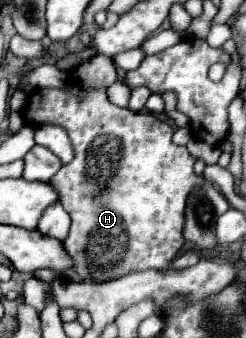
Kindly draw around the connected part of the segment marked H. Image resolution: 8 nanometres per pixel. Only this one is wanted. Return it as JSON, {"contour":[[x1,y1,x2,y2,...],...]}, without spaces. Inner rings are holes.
{"contour":[[63,87,63,89,39,89,35,93,31,93,31,99,27,101,25,107,22,110,23,116,27,124,41,125,41,123,57,123,61,127,67,129,67,135,73,143,73,149,75,149,75,159,67,165,63,165,63,169,57,173,57,177,53,177,51,185,61,193,61,205,65,207,65,211,69,213,71,217,71,231,69,231,69,237,65,239,63,247,65,247,65,253,71,257,73,261,73,271,83,279,83,281,111,281,111,279,119,279,127,273,133,273,133,271,147,271,147,269,157,269,157,271,165,271,171,267,171,261,173,257,177,255,177,251,181,249,183,245,183,223,185,223,185,203,187,203,187,195,191,195,191,191,195,191,197,187,201,187,201,177,197,177,193,173,193,165,195,165,195,157,189,155,189,151,185,147,179,147,171,141,175,129,171,127,171,123,159,119,157,115,153,113,133,113,129,109,121,109,113,103,109,103,107,99,107,87,83,87,79,89,81,93,75,95,71,91,71,87]]}

